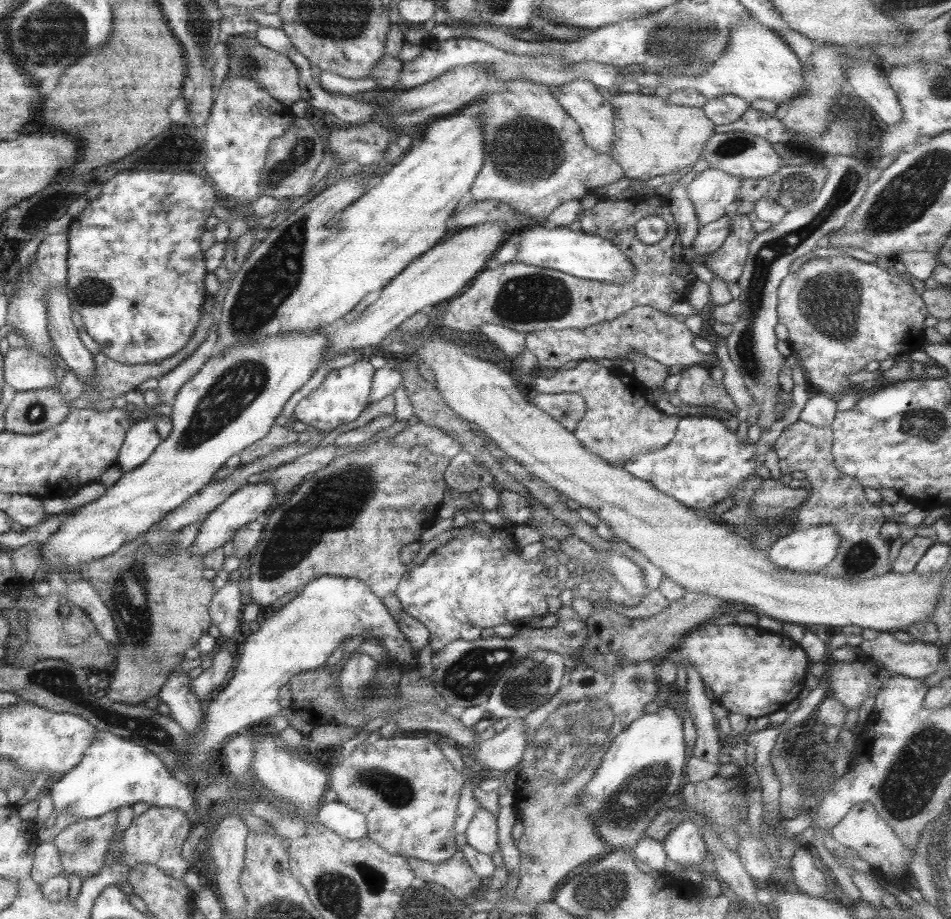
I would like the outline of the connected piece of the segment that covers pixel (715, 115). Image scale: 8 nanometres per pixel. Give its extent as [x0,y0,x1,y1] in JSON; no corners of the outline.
[701,95,750,129]

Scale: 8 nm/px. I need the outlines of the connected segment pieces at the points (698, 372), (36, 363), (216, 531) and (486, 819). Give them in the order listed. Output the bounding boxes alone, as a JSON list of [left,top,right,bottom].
[[675,365,736,412],[3,348,58,392],[189,483,276,556],[465,808,498,856]]

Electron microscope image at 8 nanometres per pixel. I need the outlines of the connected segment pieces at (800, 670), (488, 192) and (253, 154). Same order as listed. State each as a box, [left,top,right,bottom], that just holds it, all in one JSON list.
[[674,622,808,719],[458,78,624,216],[205,76,293,203]]

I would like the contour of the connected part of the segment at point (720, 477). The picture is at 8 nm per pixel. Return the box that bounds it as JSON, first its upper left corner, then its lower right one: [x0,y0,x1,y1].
[622,416,760,516]

